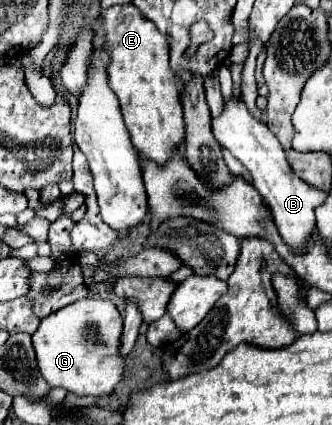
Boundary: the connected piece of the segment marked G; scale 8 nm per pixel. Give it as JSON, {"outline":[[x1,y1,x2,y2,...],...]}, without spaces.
{"outline":[[80,299,44,317,32,335,36,361,50,387,62,387,80,397,110,395,124,379,126,359,120,353,122,317,110,299]]}

